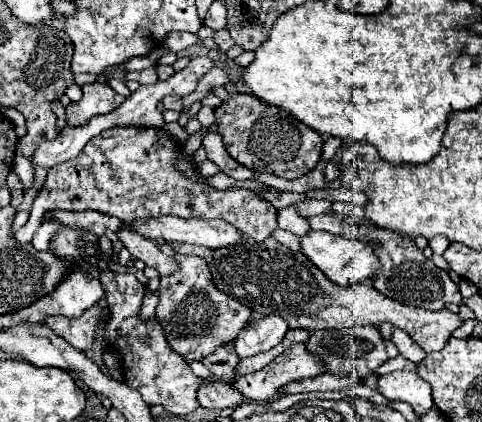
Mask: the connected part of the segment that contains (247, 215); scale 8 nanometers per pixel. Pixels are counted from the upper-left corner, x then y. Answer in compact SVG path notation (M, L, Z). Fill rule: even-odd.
M108 128L92 138L76 158L50 168L46 182L36 196L28 222L16 232L18 244L30 244L34 232L42 224L42 216L48 210L98 210L120 218L130 224L136 220L150 220L160 216L180 218L220 218L228 224L244 230L246 238L262 242L276 224L276 208L260 194L244 188L216 190L204 178L192 182L182 170L176 168L178 160L186 160L196 168L194 156L186 154L182 144L164 128Z

